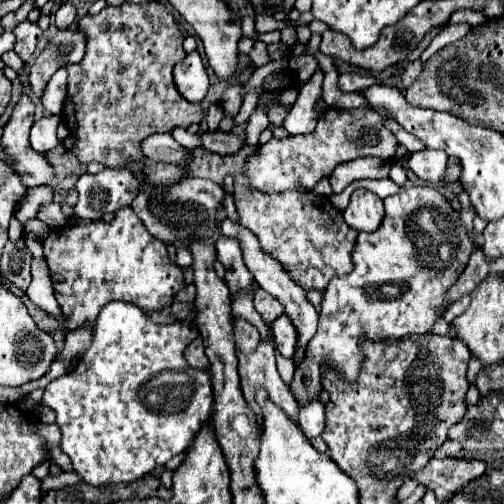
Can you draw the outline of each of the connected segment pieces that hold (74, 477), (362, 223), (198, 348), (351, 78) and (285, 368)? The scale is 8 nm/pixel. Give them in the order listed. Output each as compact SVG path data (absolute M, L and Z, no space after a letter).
M61 472L57 476L47 476L43 480L43 494L47 490L59 490L59 488L65 488L65 486L75 486L79 482L81 482L81 478L79 478L77 472Z
M355 190L349 206L343 210L343 218L353 230L373 232L379 228L383 218L383 200L369 190Z
M201 336L195 338L187 348L185 348L185 360L189 362L191 368L197 368L197 370L209 370L209 362L207 362L207 356L203 354L203 342L201 342Z
M339 74L339 88L343 92L361 92L379 80L369 78L369 76L357 76L357 74Z
M276 350L276 364L279 373L281 374L281 378L283 381L290 386L293 380L295 366L293 363L293 359L284 358L278 350Z

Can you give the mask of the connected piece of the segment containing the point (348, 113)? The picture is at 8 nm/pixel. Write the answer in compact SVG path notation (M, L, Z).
M359 108L359 110L325 110L325 116L319 118L317 128L311 134L305 136L287 136L283 140L271 138L267 144L257 148L257 154L249 156L245 162L245 180L249 184L249 188L259 190L259 192L283 192L283 190L293 190L293 188L303 188L303 190L311 190L321 178L329 178L333 168L337 164L361 158L361 156L377 156L381 160L391 160L395 156L395 148L397 148L397 140L393 138L393 134L389 130L383 128L381 124L381 116L373 110L367 108Z

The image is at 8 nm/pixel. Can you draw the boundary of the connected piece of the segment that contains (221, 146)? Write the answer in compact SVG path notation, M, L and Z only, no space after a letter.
M203 132L201 136L201 148L209 150L209 152L217 152L217 154L235 154L239 148L243 148L245 144L235 136L235 134L225 134L225 132Z

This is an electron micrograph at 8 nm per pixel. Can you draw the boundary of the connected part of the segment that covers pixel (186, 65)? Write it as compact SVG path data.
M197 50L187 54L181 62L177 62L177 66L173 68L173 76L177 90L185 100L201 102L205 98L209 88L209 76Z

